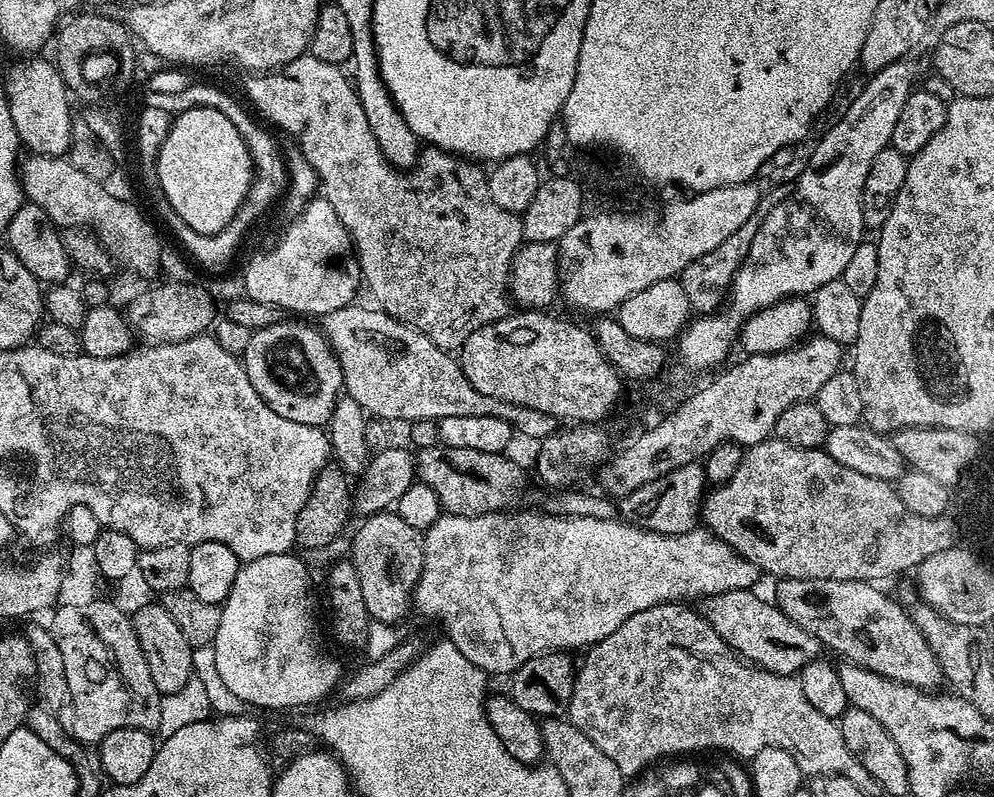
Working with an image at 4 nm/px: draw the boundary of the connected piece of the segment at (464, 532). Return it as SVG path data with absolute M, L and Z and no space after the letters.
M501 510L498 512L484 512L480 516L450 516L442 514L429 528L423 529L424 537L424 561L422 562L422 574L418 578L416 588L412 591L412 603L415 611L420 611L424 616L433 616L440 620L444 627L443 635L462 650L474 666L481 668L485 674L492 672L496 676L507 677L518 670L523 663L530 661L535 656L557 650L572 650L570 648L587 649L598 643L608 635L614 633L622 622L626 622L631 615L639 611L650 610L659 604L669 602L692 602L690 600L705 596L717 596L730 590L755 589L756 583L762 578L762 571L754 562L742 557L731 548L722 538L704 526L697 526L688 533L667 536L662 533L654 533L650 529L639 528L635 523L627 523L620 518L599 520L598 518L586 518L585 516L554 516L537 512L516 512L520 510Z

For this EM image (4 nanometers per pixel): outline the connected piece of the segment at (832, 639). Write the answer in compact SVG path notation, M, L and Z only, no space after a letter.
M777 579L776 607L783 610L786 618L790 618L798 626L802 626L814 638L818 638L825 649L828 648L838 655L844 656L845 661L860 664L869 668L871 672L877 672L887 680L897 680L900 684L909 684L915 688L925 690L936 690L942 684L940 667L916 623L912 621L911 615L900 604L895 604L886 593L875 583L862 581L832 581L826 580L819 585L820 596L812 593L813 581L810 580L789 580Z

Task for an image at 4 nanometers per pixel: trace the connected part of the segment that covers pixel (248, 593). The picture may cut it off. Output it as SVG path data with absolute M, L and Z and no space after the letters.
M283 552L282 554L266 554L266 558L254 558L247 561L241 567L238 578L234 578L234 586L230 594L224 600L222 605L222 623L218 626L218 634L212 643L214 650L215 665L218 666L219 677L222 682L226 682L226 687L231 693L236 694L238 698L244 701L245 705L256 708L296 708L295 710L304 710L309 706L316 706L319 700L324 700L332 691L339 689L342 684L342 672L340 676L340 664L324 649L324 644L320 641L320 628L316 625L316 600L312 597L312 576L308 573L308 568L292 552Z

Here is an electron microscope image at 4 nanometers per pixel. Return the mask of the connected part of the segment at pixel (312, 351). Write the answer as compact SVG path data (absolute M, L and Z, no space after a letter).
M280 318L275 324L255 329L242 355L242 363L250 378L250 386L254 386L258 394L262 394L262 402L266 402L266 406L270 406L274 414L282 414L282 418L290 418L290 422L324 426L327 425L334 406L344 392L344 379L342 366L332 344L323 331L312 324L315 323L305 322L300 318Z

